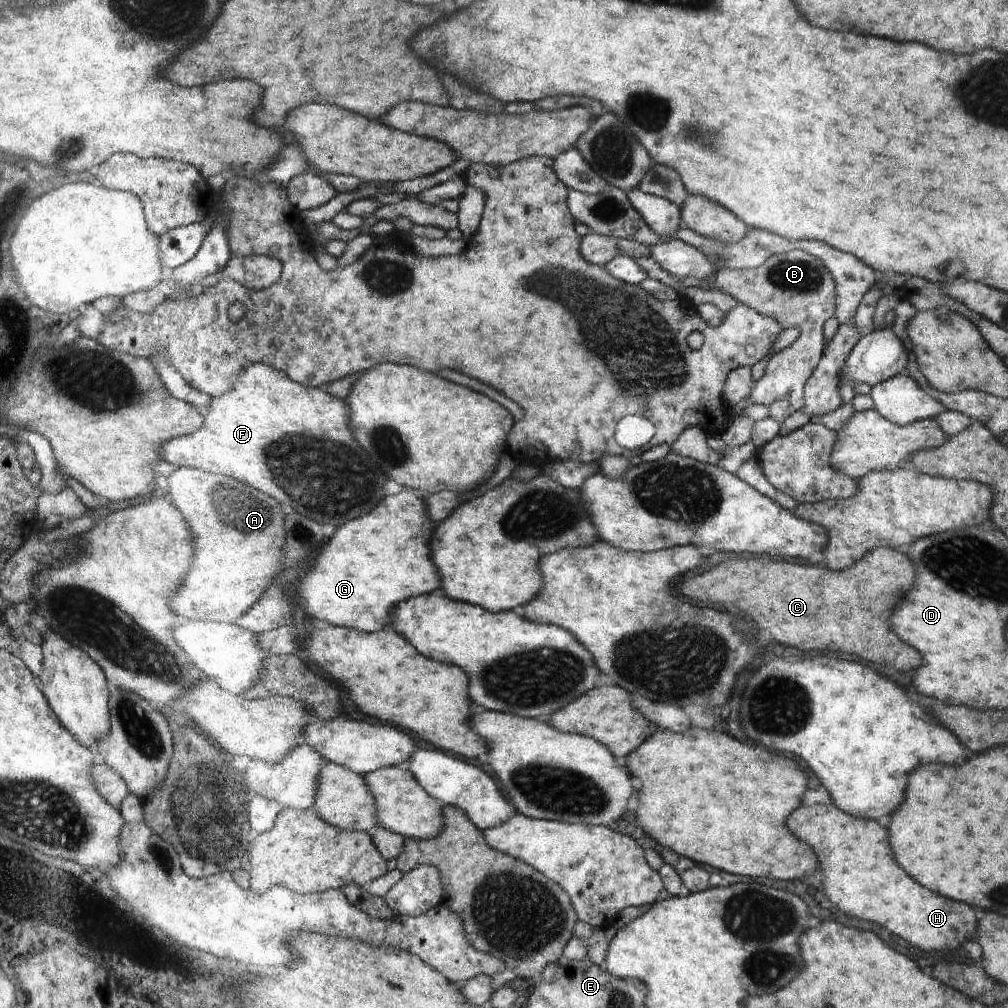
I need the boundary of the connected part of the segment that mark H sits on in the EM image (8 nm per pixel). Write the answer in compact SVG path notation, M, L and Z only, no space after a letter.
M834 803L804 805L790 816L790 830L794 830L794 834L798 834L799 839L808 842L814 850L818 850L820 870L826 876L824 892L828 898L832 898L832 904L836 904L848 916L876 922L884 926L888 932L904 938L908 944L918 946L926 952L928 950L934 950L934 952L956 950L970 938L970 934L972 938L976 938L978 918L976 918L974 908L970 908L968 904L944 898L940 894L934 894L928 888L920 886L914 878L910 878L896 864L892 848L888 844L888 832L876 820L862 820L860 817L854 817L840 810Z

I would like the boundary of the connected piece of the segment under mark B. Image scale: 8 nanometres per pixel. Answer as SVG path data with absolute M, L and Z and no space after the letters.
M794 249L772 255L756 268L718 268L711 286L711 289L732 295L738 304L776 319L782 327L794 327L800 331L794 344L770 357L764 376L756 382L752 394L743 403L746 406L770 406L775 400L786 399L795 411L802 411L806 381L821 359L826 344L824 323L837 312L837 289L832 272L821 259L810 256L805 250Z

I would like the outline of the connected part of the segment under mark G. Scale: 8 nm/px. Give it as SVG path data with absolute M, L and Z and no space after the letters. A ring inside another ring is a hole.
M404 489L399 494L386 496L372 512L362 515L358 520L346 522L336 530L334 538L324 546L314 568L300 584L300 594L304 598L302 608L308 617L359 631L371 633L392 626L393 608L396 605L420 594L430 594L442 586L441 574L433 561L431 545L434 533L436 522L431 518L429 506L421 493Z

